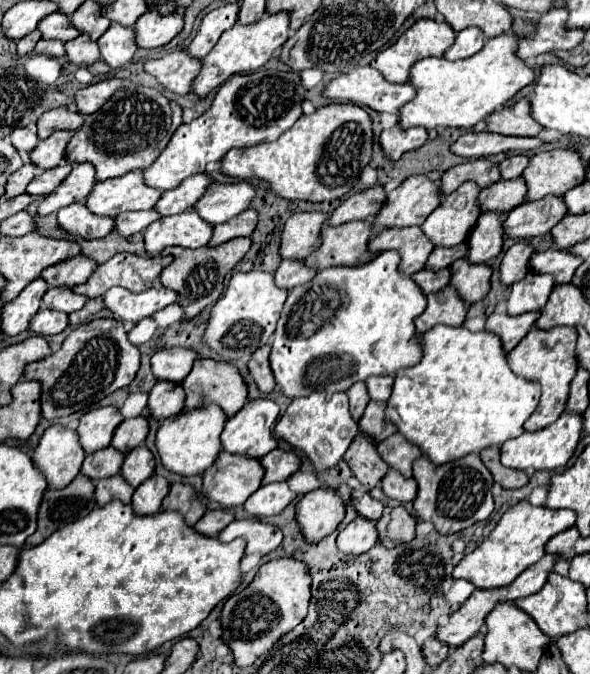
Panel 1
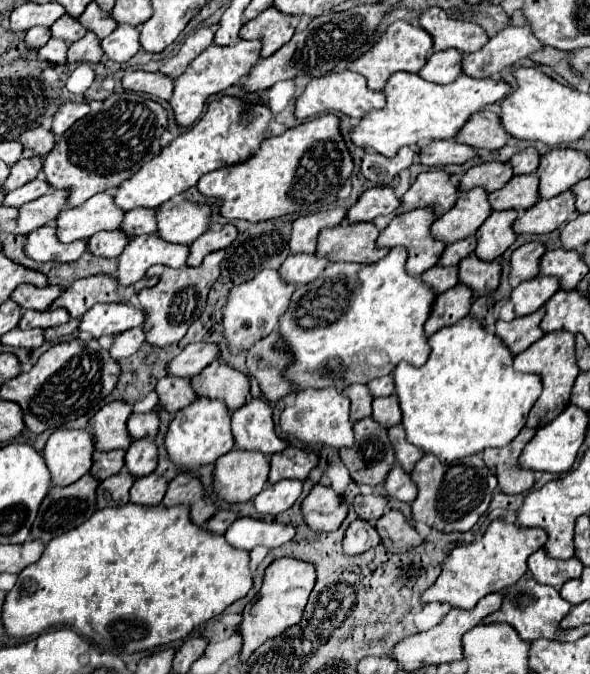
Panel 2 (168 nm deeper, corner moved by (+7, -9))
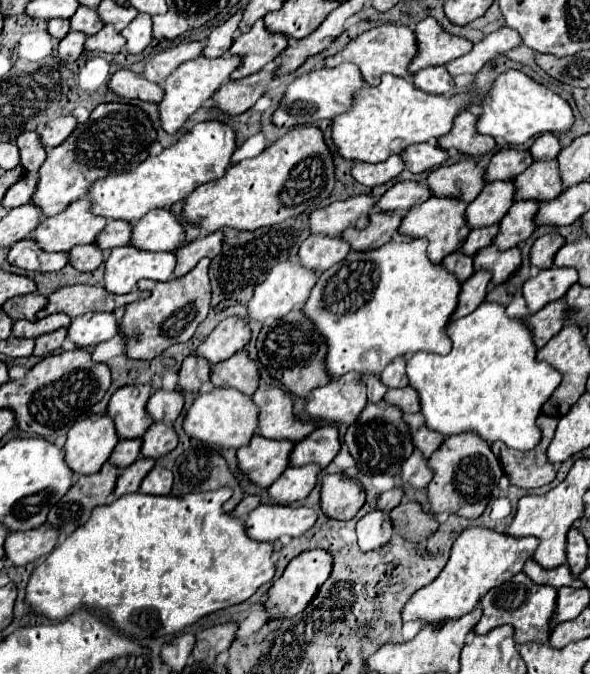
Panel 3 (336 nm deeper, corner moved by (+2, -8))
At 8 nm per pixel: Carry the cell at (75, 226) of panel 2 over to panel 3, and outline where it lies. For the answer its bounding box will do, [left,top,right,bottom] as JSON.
[32,198,106,252]

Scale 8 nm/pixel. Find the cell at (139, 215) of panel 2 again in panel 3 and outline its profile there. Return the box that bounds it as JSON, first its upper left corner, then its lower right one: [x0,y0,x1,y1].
[94,220,130,252]

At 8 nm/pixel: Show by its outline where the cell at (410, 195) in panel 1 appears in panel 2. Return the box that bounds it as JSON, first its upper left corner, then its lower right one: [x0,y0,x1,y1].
[401,171,457,217]

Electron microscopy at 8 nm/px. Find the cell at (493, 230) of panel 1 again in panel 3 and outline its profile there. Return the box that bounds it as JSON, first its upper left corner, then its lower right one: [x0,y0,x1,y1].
[494,200,538,250]

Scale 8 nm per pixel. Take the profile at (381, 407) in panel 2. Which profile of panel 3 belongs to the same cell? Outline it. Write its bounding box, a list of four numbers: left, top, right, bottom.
[384,386,420,414]

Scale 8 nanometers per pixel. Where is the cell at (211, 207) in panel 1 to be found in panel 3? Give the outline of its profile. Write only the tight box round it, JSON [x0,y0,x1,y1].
[130,210,184,252]

